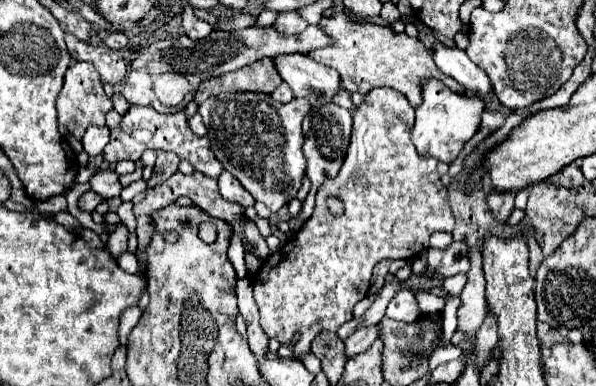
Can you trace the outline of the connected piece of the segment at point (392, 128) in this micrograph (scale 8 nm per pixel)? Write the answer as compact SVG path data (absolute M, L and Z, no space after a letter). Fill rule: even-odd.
M377 88L373 92L367 94L365 102L353 112L353 136L351 136L351 144L347 148L347 156L345 156L345 162L343 162L343 168L339 170L337 178L327 179L318 189L315 197L315 210L311 214L311 218L301 226L299 232L295 232L293 236L293 242L287 242L281 250L277 250L275 254L271 254L261 270L257 272L255 276L255 302L259 306L259 312L261 312L261 326L263 330L267 332L269 338L277 338L281 344L283 342L291 342L295 338L295 334L299 334L299 340L295 342L295 358L301 356L301 354L307 354L309 348L311 348L311 340L321 332L321 330L335 330L349 322L353 318L353 306L367 296L369 292L369 286L371 286L371 272L373 272L373 266L379 262L379 260L385 260L385 258L413 258L421 252L425 252L429 248L429 236L437 230L441 232L453 232L453 226L455 226L455 216L451 212L451 206L449 206L449 196L447 196L447 188L443 186L439 174L437 174L437 160L433 158L425 158L425 156L419 156L417 150L413 148L413 142L411 142L411 128L413 128L413 122L415 122L415 110L413 106L409 104L409 100L405 100L405 96L401 96L401 92L397 90L389 90L389 88ZM330 196L335 196L339 200L343 200L345 204L345 212L341 216L333 216L333 212L329 210L327 206L327 199Z

